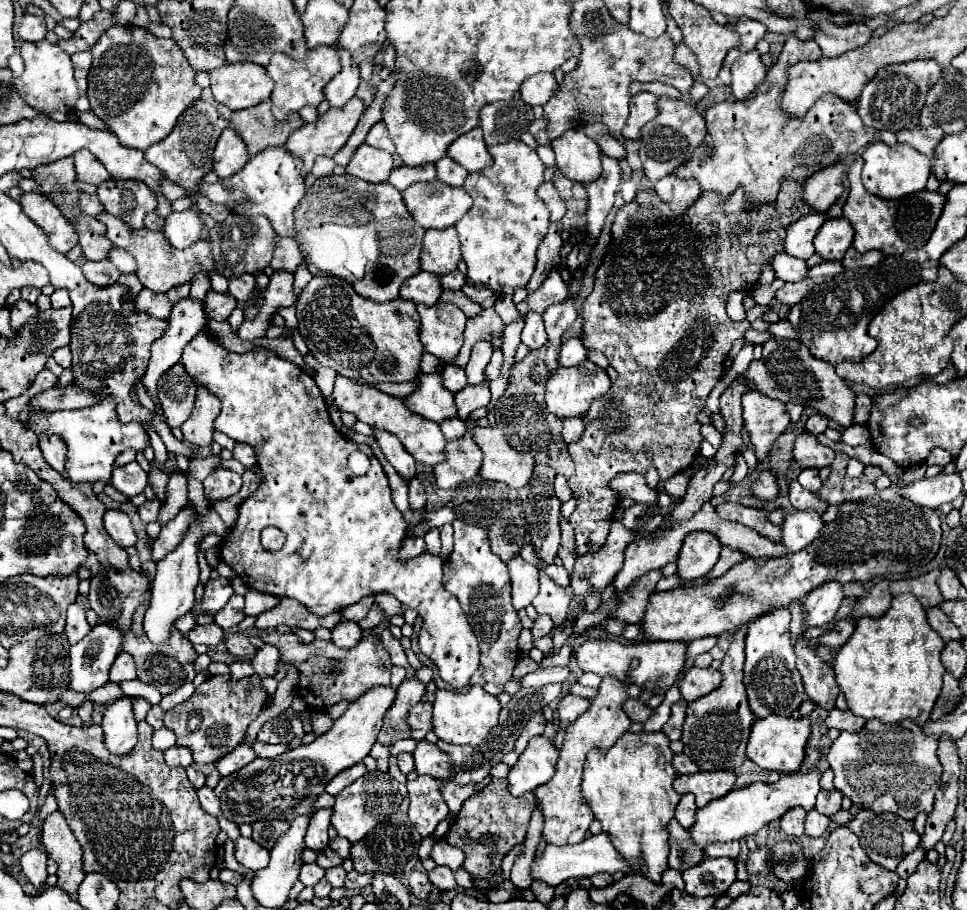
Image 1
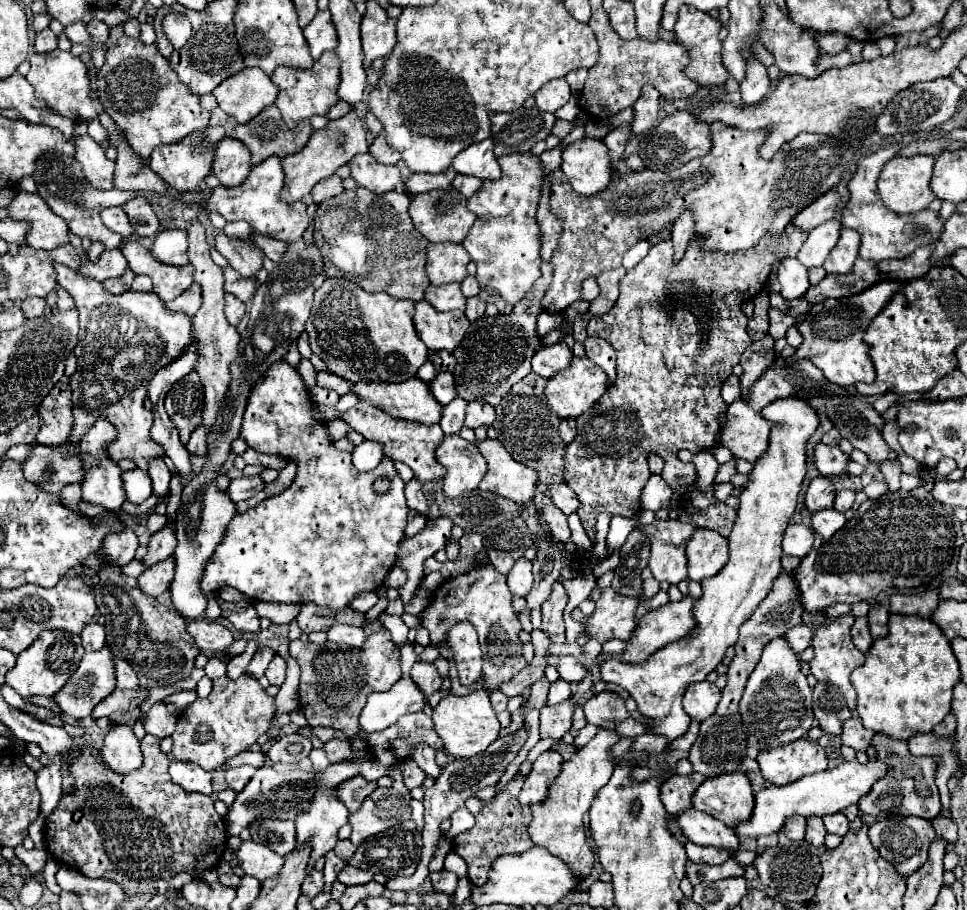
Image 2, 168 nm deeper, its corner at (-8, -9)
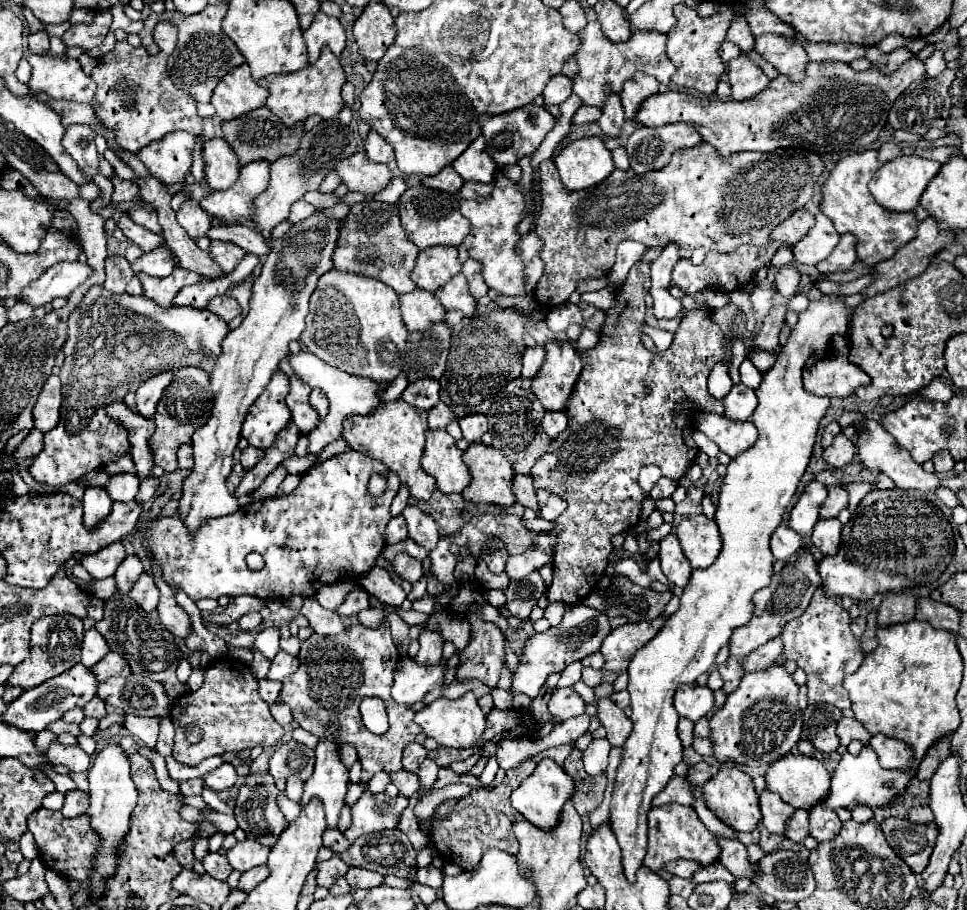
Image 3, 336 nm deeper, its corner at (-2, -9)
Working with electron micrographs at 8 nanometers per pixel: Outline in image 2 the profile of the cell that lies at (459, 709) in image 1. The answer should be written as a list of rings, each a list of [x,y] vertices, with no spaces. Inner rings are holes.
[[[476,690],[468,696],[452,696],[452,694],[444,696],[440,704],[434,708],[432,720],[434,720],[434,730],[438,732],[446,750],[454,758],[470,758],[484,752],[488,744],[498,738],[502,728],[496,718],[496,710],[492,708],[490,696],[484,690]]]

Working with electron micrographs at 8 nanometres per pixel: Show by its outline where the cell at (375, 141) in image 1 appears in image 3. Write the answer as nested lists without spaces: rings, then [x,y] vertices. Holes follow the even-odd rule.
[[[370,130],[370,134],[366,136],[364,150],[366,150],[366,156],[372,162],[384,162],[384,164],[388,164],[388,162],[394,160],[394,148],[376,130]]]

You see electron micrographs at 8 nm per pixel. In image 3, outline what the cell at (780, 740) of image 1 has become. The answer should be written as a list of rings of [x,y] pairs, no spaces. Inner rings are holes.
[[[790,752],[786,758],[782,758],[782,762],[774,762],[774,766],[770,766],[770,770],[766,774],[766,784],[768,784],[768,790],[780,794],[782,800],[788,802],[790,806],[812,810],[830,792],[830,772],[824,768],[824,764],[820,760]]]

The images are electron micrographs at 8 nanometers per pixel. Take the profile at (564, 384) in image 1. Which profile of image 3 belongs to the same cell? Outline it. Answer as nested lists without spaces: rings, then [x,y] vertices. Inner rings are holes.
[[[548,340],[540,372],[532,380],[532,392],[546,410],[562,410],[582,370],[582,360],[568,340]]]

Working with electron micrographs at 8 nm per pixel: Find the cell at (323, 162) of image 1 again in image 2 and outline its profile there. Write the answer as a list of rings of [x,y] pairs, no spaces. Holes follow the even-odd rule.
[[[334,174],[334,176],[328,176],[324,180],[320,180],[314,190],[312,190],[312,196],[314,196],[314,202],[320,204],[324,198],[330,198],[334,194],[341,194],[344,191],[342,180]]]

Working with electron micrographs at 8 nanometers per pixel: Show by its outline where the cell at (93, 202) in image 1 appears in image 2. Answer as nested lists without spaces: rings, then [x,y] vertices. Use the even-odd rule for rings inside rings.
[[[120,206],[104,208],[100,212],[100,216],[102,216],[104,226],[110,228],[112,232],[118,232],[122,236],[132,236],[132,226],[130,226],[130,222],[128,222],[128,218],[126,218],[126,214],[124,214],[124,210]]]

